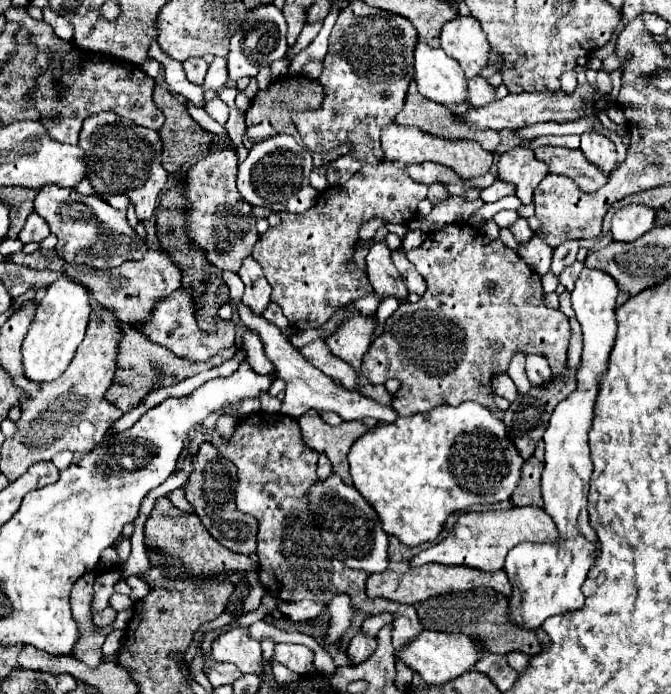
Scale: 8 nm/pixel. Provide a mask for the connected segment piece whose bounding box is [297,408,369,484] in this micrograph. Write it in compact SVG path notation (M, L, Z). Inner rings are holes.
M313 408L299 416L297 422L305 444L317 452L325 452L333 464L333 472L337 472L347 484L351 484L347 452L351 450L351 444L355 444L355 440L369 430L369 426L359 420L331 426L319 416L319 410Z

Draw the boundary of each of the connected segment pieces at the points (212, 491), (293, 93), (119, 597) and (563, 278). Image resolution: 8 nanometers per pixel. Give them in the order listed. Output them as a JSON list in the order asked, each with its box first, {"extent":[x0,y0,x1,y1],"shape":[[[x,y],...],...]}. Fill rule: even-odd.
[{"extent":[183,444,257,554],"shape":[[[201,444],[199,452],[193,458],[193,466],[195,470],[189,474],[183,490],[187,502],[195,508],[195,514],[201,518],[203,526],[217,542],[221,542],[231,552],[253,554],[257,550],[257,522],[253,516],[239,512],[235,506],[235,488],[237,488],[235,466],[229,460],[221,458],[213,444]],[[205,472],[207,472],[207,490],[205,490]]]},{"extent":[245,76,323,142],"shape":[[[287,76],[287,78],[275,80],[269,86],[269,92],[257,94],[253,98],[253,104],[247,110],[245,118],[247,118],[247,124],[261,124],[263,120],[269,120],[277,134],[291,134],[297,142],[301,142],[301,136],[297,134],[297,128],[291,120],[291,114],[313,110],[313,108],[321,106],[321,102],[323,102],[323,88],[317,80],[311,80],[311,78],[305,78],[305,76]]]},{"extent":[109,592,135,612],"shape":[[[114,592],[113,596],[110,598],[109,602],[110,606],[113,606],[117,612],[125,610],[133,610],[135,606],[135,602],[129,598],[129,596],[123,596],[123,594]]]},{"extent":[559,262,583,292],"shape":[[[573,262],[571,266],[567,266],[561,274],[559,274],[559,282],[566,288],[567,291],[571,292],[575,286],[575,280],[577,276],[581,274],[583,270],[583,264],[581,262]]]}]

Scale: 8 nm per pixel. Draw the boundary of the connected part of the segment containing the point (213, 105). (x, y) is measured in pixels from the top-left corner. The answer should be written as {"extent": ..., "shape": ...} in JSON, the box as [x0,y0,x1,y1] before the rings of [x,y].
{"extent":[205,98,229,126],"shape":[[[213,98],[211,102],[207,102],[207,104],[205,104],[205,110],[207,110],[207,114],[209,114],[211,118],[215,118],[221,126],[225,126],[225,124],[227,124],[229,108],[227,108],[227,104],[225,104],[225,102],[221,102],[219,98]]]}

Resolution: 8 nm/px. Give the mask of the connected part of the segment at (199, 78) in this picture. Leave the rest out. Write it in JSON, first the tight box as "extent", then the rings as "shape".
{"extent":[183,58,207,84],"shape":[[[191,58],[191,60],[185,60],[183,62],[183,68],[185,68],[185,74],[187,74],[187,80],[193,82],[193,84],[201,84],[205,80],[205,74],[207,74],[207,62],[203,58]]]}

